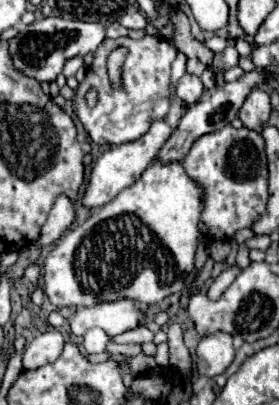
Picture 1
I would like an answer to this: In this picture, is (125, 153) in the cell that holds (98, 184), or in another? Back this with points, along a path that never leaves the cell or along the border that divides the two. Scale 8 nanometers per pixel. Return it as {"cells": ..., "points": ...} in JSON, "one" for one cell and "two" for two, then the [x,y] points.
{"cells":"one","points":[[106,168]]}

